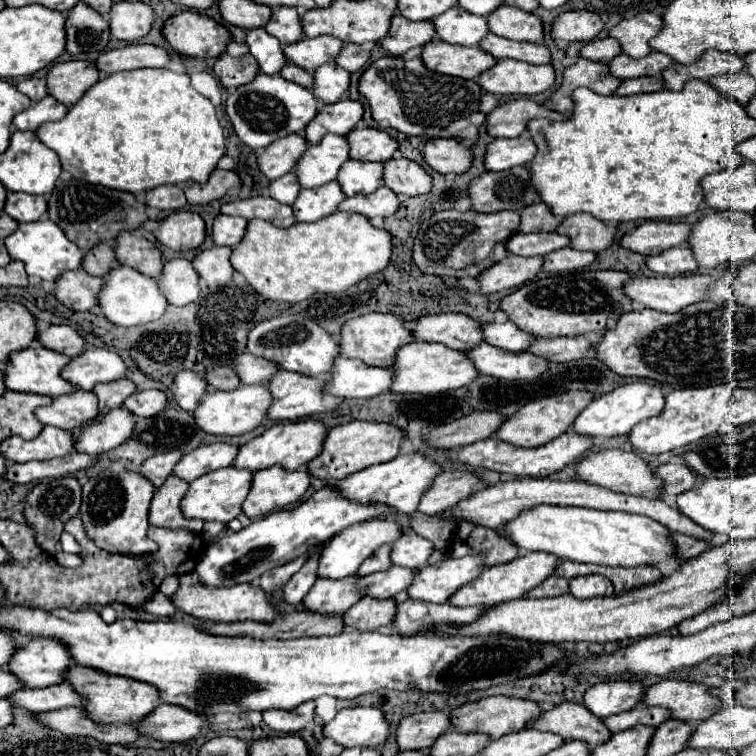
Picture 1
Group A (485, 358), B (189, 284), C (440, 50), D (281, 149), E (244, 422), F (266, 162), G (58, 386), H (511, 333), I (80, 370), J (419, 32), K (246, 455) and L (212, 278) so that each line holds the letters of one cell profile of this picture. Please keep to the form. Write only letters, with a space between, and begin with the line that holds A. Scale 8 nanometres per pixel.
A
B
C
D F
E
G
H
I
J
K
L

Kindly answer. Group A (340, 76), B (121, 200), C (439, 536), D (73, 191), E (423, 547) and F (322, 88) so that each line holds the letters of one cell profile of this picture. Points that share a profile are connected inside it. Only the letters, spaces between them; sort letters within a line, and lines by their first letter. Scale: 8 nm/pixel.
A F
B D
C
E

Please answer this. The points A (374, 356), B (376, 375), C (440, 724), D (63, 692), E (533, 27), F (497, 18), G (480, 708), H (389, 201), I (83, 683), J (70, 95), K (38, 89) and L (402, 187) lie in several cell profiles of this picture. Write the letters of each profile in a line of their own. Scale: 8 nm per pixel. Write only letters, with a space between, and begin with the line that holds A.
A
B
C
D
E F
G
H
I
J
K
L

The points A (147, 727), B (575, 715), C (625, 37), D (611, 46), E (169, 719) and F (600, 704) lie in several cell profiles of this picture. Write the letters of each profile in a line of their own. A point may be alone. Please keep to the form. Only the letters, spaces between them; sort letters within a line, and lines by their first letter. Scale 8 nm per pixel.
A E
B
C
D
F

